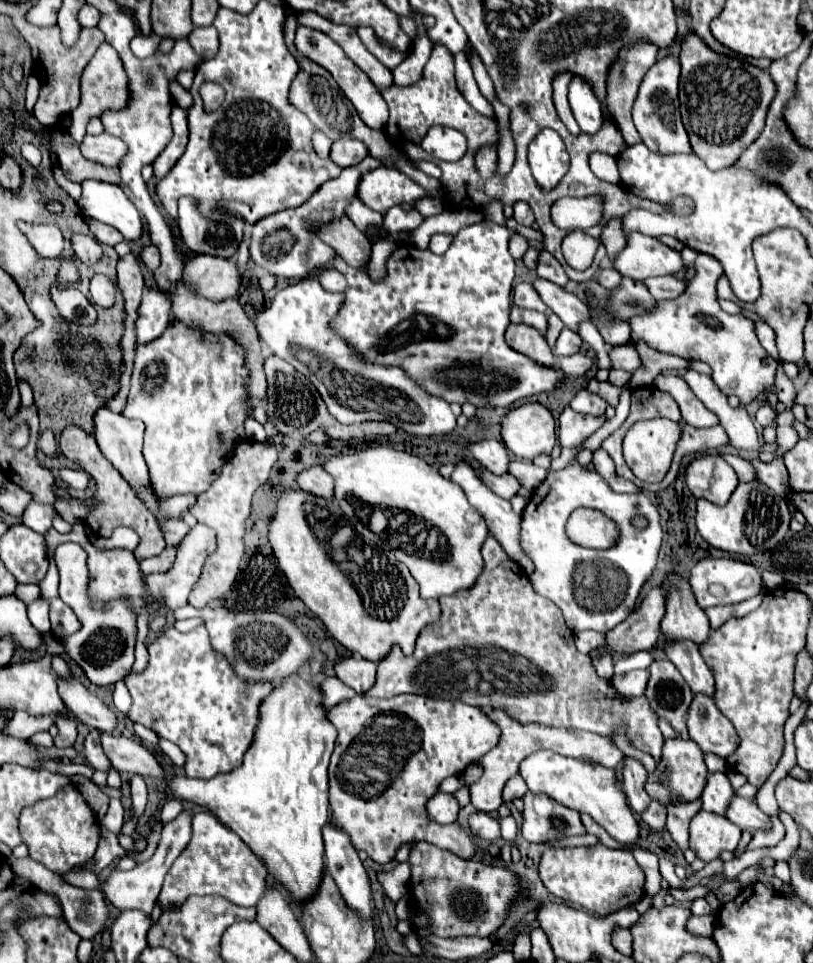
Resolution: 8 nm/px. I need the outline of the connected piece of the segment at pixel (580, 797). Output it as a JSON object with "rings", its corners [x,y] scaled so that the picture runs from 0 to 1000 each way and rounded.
{"rings":[[[661,780],[641,790],[638,803],[653,823],[670,823],[695,838],[710,840],[712,844],[724,844],[756,873],[774,877],[786,871],[786,853],[776,844],[766,821],[759,817],[756,799],[744,799],[717,788],[692,786],[680,780]]]}

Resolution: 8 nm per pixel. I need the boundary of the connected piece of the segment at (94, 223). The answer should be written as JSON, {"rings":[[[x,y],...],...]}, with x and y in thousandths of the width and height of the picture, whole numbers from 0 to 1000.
{"rings":[[[105,225],[105,232],[109,234],[112,244],[114,244],[122,252],[141,254],[141,252],[151,250],[151,244],[146,244],[146,240],[141,240],[141,236],[137,236],[137,234],[127,234],[127,232],[122,232],[119,227],[112,227],[112,225]]]}

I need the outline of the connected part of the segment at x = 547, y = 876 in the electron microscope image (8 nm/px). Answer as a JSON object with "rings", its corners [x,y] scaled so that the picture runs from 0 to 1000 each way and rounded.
{"rings":[[[744,877],[732,880],[692,880],[673,882],[665,888],[663,911],[668,919],[690,936],[717,942],[737,952],[747,952],[764,942],[774,942],[788,936],[793,909],[781,890],[771,882],[749,882]]]}

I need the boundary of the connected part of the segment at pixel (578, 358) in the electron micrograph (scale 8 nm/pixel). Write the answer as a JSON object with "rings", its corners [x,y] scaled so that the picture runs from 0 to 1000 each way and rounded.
{"rings":[[[707,367],[697,373],[688,373],[688,381],[692,385],[697,385],[697,389],[702,391],[712,391],[712,389],[720,389],[727,381],[729,381],[732,373],[729,371],[717,371],[715,367]]]}

